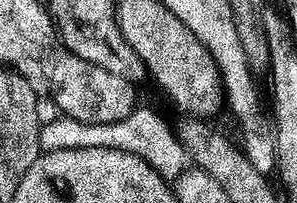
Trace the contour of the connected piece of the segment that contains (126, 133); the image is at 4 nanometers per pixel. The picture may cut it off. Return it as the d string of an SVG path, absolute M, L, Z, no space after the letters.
M136 106L131 113L117 122L81 122L72 116L60 114L57 122L49 122L39 129L39 146L43 152L53 150L77 150L78 148L108 148L125 150L125 154L137 154L149 162L152 172L161 174L161 178L173 182L189 166L189 157L185 146L175 136L172 121L166 120L159 112L151 108Z

